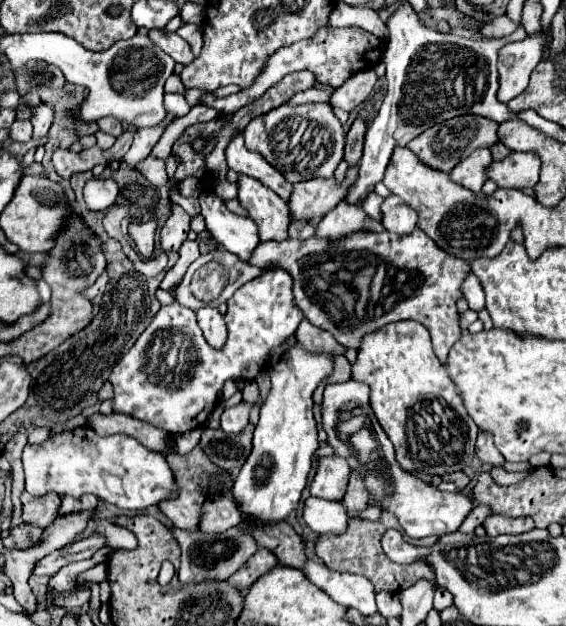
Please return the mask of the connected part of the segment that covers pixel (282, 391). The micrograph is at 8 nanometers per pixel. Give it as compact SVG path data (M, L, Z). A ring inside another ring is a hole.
M300 341L290 343L280 363L270 367L272 389L260 409L260 421L254 431L254 447L232 487L236 505L246 517L254 521L266 521L266 523L282 521L298 505L302 489L306 487L312 457L318 449L318 435L316 435L318 431L316 431L316 421L312 413L312 407L314 407L312 393L332 371L334 371L334 353L310 353Z

